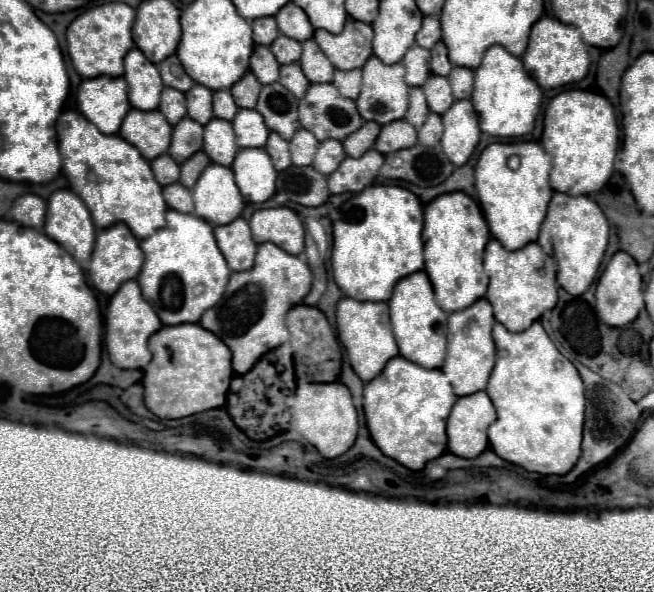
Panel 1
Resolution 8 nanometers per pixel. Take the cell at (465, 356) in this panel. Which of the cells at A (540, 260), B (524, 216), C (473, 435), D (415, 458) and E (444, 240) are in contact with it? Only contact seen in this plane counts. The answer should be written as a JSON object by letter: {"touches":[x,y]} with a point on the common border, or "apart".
{"A":{"touches":[492,308]},"B":"apart","C":{"touches":[472,393]},"D":{"touches":[450,384]},"E":{"touches":[466,307]}}

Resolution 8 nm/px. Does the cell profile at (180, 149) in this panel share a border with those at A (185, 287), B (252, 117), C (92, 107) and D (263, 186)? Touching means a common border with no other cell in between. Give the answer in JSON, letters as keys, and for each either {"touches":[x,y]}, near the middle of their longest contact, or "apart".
{"A":"apart","B":"apart","C":"apart","D":"apart"}

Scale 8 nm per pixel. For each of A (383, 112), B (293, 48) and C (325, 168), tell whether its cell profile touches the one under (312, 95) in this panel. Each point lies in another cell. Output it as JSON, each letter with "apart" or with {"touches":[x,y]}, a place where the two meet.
{"A":{"touches":[358,111]},"B":"apart","C":{"touches":[332,139]}}

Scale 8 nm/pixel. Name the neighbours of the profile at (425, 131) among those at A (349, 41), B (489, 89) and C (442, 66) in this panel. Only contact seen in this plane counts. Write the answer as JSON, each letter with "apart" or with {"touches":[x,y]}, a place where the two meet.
{"A":"apart","B":"apart","C":"apart"}

